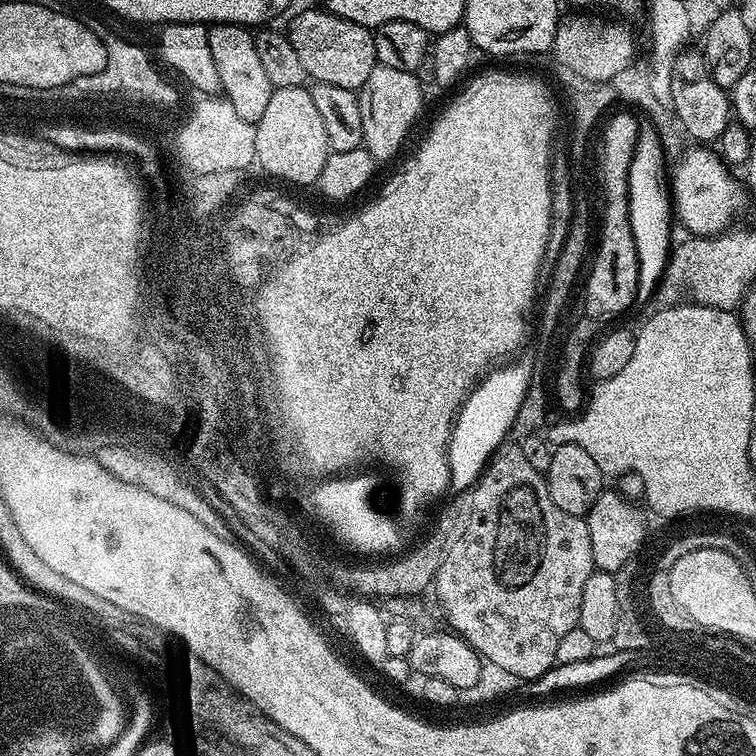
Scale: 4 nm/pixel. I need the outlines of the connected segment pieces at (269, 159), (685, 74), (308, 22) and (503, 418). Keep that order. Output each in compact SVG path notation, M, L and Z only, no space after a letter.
M307 87L273 88L270 102L262 113L262 118L256 121L255 128L257 165L261 164L270 175L277 176L288 184L315 185L319 181L329 150L322 117L314 107L314 98Z
M685 50L676 59L672 71L672 94L670 105L676 111L676 120L684 127L686 135L702 146L712 146L719 141L720 136L730 123L733 115L732 101L729 93L710 78L710 70L706 66L703 51Z
M323 7L320 8L308 8L289 22L286 35L290 46L294 46L305 73L315 83L358 90L366 78L370 78L370 70L377 66L373 29L358 26L358 22L338 18Z
M521 351L510 363L491 369L464 400L457 412L448 443L448 465L451 470L449 489L453 493L459 494L470 489L484 471L485 465L507 439L522 398L536 375L536 357L535 351Z

